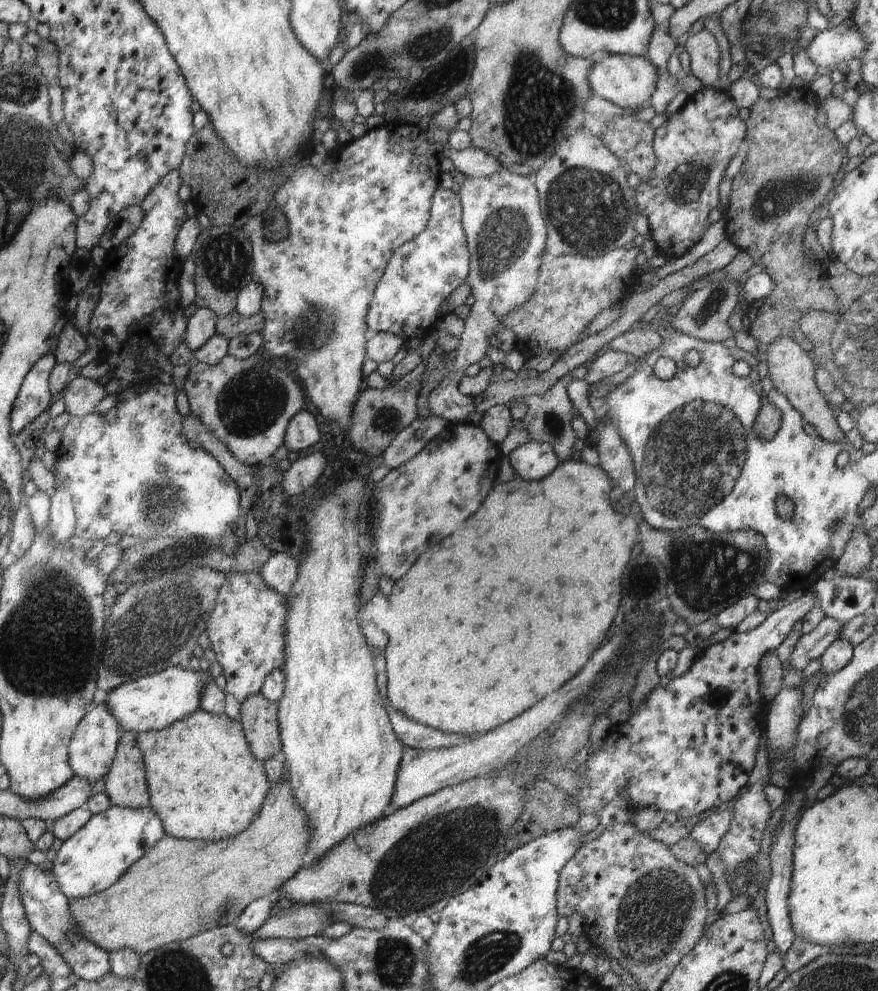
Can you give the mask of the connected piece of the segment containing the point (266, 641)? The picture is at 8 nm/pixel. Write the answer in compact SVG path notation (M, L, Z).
M228 574L224 586L216 596L216 603L207 620L206 631L212 650L216 653L216 662L223 669L226 679L226 696L236 698L241 704L253 695L261 693L264 682L272 672L283 670L286 656L286 618L288 618L288 600L284 595L266 585L258 574Z

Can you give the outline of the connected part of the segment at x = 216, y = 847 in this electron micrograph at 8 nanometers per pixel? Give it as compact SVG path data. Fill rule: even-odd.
M287 782L272 784L258 818L254 818L242 834L218 842L190 842L166 835L112 886L86 898L70 900L68 912L75 920L75 926L78 926L78 934L106 953L128 948L136 954L144 955L166 944L183 942L206 930L234 926L248 904L263 897L273 898L278 888L300 870L304 864L304 854L308 852L308 842L308 818L304 810L296 806L290 786Z

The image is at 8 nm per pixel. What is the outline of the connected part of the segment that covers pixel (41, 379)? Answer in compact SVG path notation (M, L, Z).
M53 354L42 356L23 380L10 416L12 436L34 421L52 402L49 390L49 377L57 361Z

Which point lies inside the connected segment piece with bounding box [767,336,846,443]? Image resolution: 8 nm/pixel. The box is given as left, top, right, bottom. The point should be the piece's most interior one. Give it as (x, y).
(792, 372)

